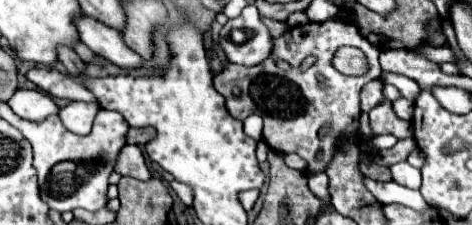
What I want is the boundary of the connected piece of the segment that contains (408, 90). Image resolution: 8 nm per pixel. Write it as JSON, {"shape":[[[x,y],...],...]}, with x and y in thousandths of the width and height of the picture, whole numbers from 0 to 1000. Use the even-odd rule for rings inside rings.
{"shape":[[[811,324],[816,342],[816,369],[828,369],[837,378],[854,431],[862,431],[867,449],[879,449],[879,431],[888,422],[888,378],[867,351],[867,342],[854,342],[854,333],[833,333],[833,324]]]}

